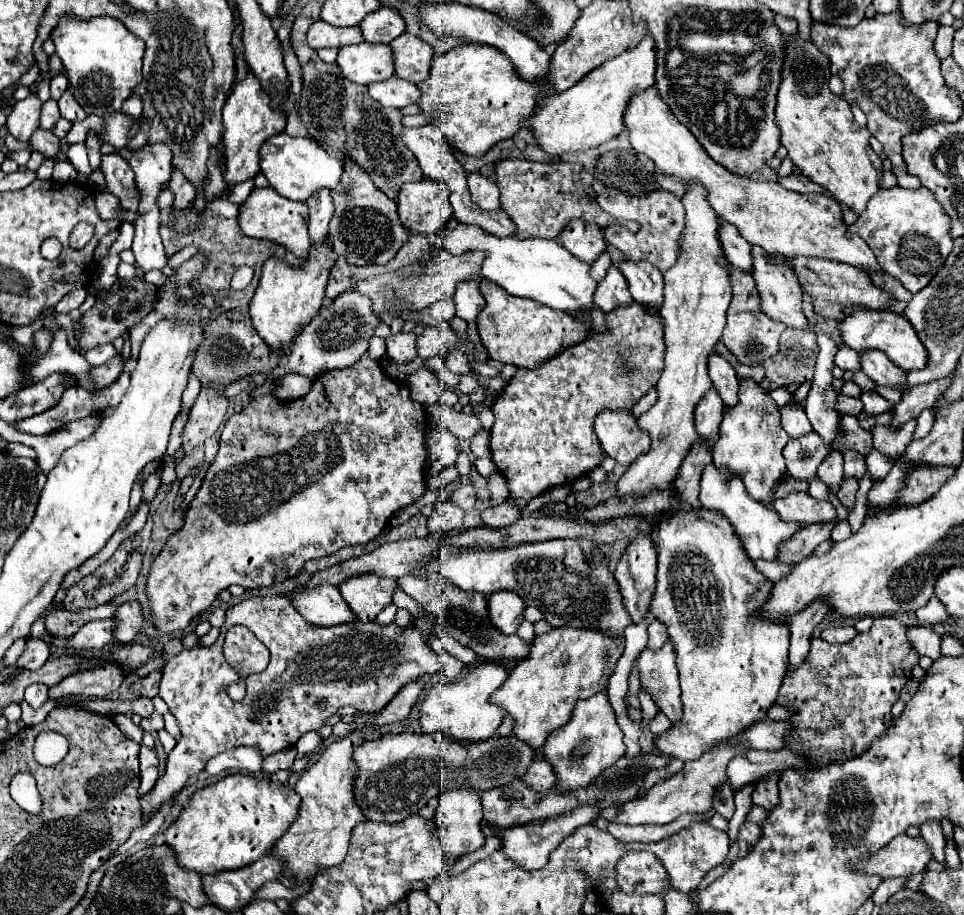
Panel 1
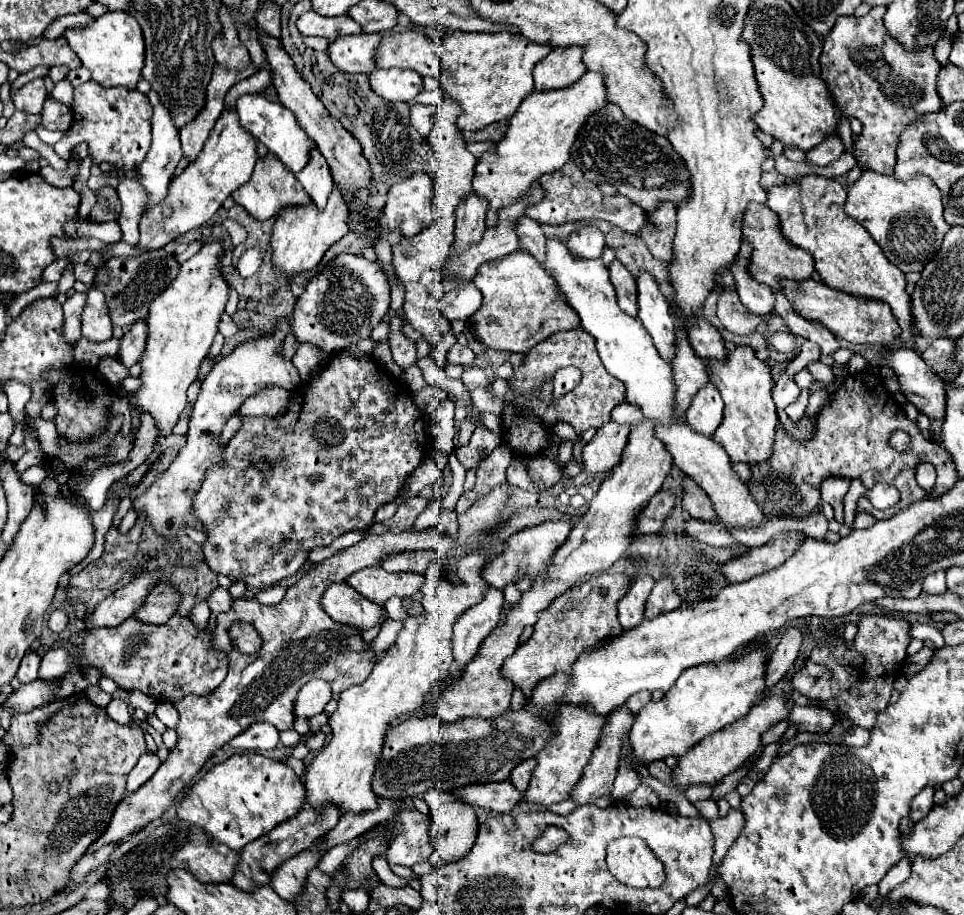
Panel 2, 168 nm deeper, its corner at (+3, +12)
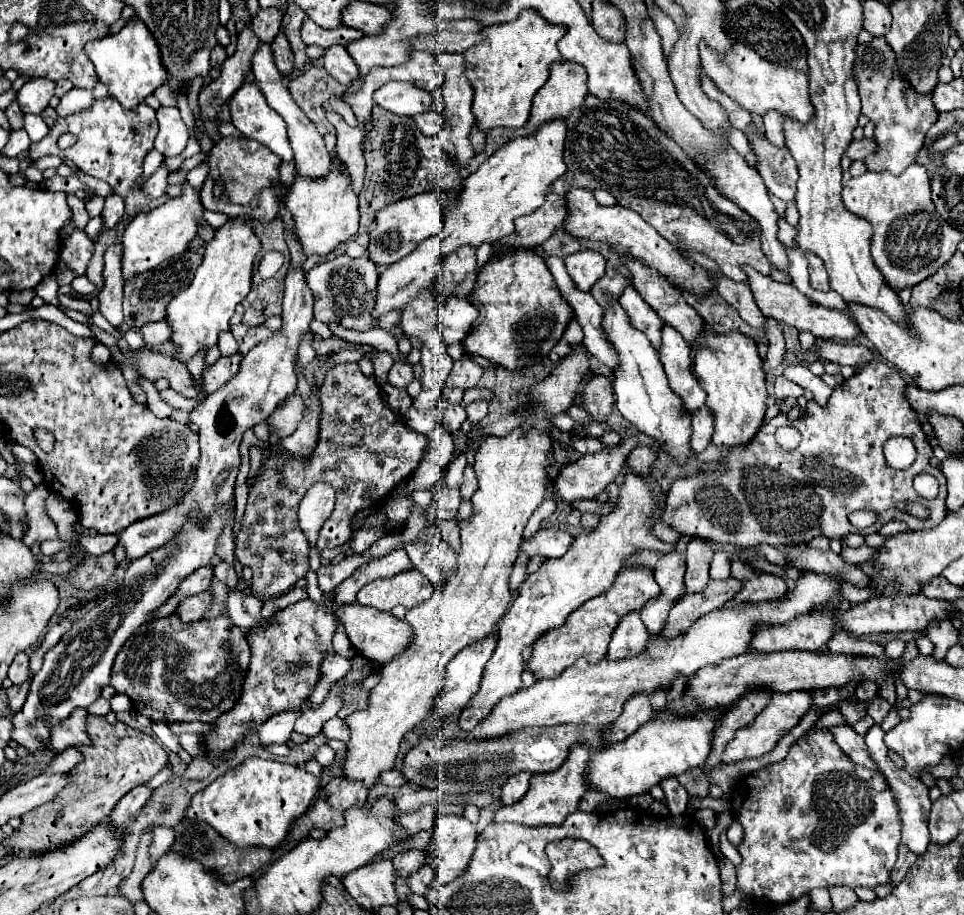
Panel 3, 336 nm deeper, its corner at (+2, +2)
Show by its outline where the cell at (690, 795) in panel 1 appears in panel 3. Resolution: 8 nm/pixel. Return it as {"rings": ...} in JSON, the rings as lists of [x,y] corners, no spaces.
{"rings":[[[798,690],[798,692],[786,692],[786,694],[784,692],[774,694],[772,700],[770,700],[770,704],[768,704],[768,708],[762,710],[752,720],[752,724],[736,730],[734,738],[724,746],[722,764],[734,764],[734,762],[740,762],[740,760],[744,760],[748,756],[750,758],[760,758],[760,756],[768,754],[776,746],[778,738],[782,738],[788,730],[792,730],[798,724],[798,720],[802,718],[802,714],[808,712],[810,702],[812,702],[810,692],[802,692],[802,690]]]}

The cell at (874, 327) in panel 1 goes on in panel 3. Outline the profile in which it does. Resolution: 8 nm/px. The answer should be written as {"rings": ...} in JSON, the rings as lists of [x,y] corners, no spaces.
{"rings":[[[746,268],[746,274],[748,274],[748,282],[752,288],[754,300],[756,300],[758,308],[762,310],[764,316],[772,316],[778,322],[794,326],[800,332],[810,332],[822,340],[834,340],[836,338],[842,342],[852,342],[854,338],[858,338],[862,334],[858,324],[854,322],[854,318],[848,312],[836,310],[836,308],[824,308],[822,304],[818,304],[812,298],[808,298],[806,294],[802,294],[796,286],[780,284],[780,282],[772,280],[770,276],[756,272],[754,268]]]}

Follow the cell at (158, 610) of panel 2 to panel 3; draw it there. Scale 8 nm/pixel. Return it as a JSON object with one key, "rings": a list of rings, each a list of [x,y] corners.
{"rings":[[[200,592],[200,594],[184,598],[174,614],[178,614],[178,618],[182,622],[196,622],[202,618],[202,614],[208,610],[208,606],[210,606],[210,594]]]}

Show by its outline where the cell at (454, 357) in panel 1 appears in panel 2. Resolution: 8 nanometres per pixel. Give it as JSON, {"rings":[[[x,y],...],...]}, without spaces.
{"rings":[[[453,344],[449,348],[449,356],[447,356],[449,364],[459,364],[463,368],[467,368],[473,362],[473,358],[475,358],[473,350],[469,346],[461,346],[461,344]]]}

